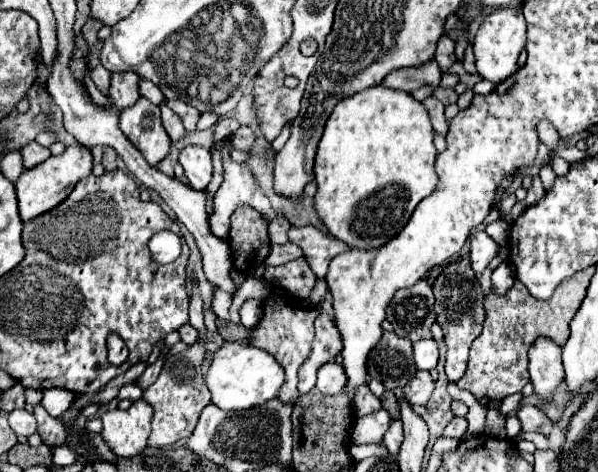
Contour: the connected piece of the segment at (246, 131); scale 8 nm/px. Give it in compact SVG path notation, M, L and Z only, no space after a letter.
M241 125L237 129L237 133L231 135L229 141L231 141L233 149L239 149L239 151L251 153L255 149L255 133L253 133L253 129L249 125Z

